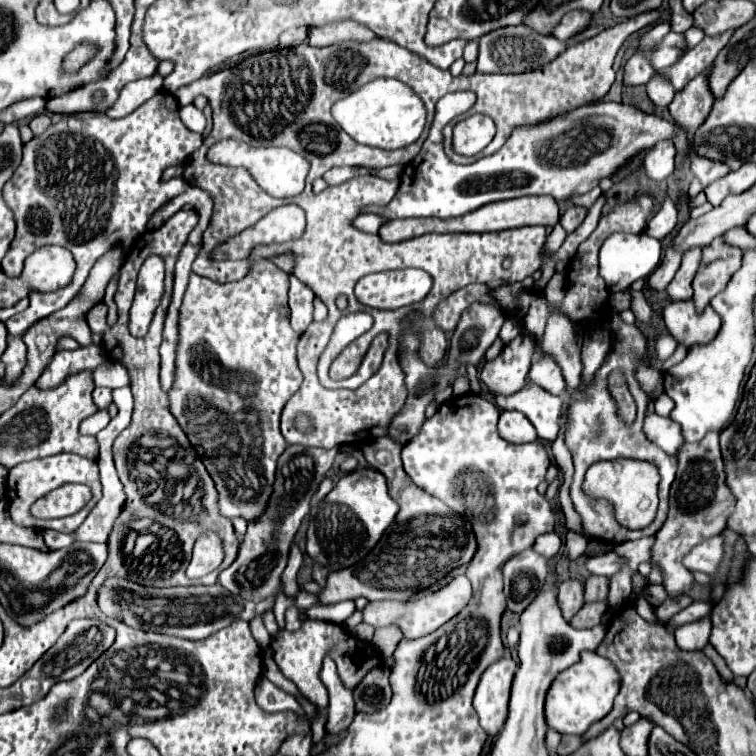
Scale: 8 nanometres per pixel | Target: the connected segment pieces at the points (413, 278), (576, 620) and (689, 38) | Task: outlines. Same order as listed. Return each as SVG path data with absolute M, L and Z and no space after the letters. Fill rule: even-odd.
M390 270L368 274L356 284L356 296L365 306L394 310L419 303L432 288L428 272L422 270Z
M594 602L594 604L584 604L578 614L570 620L570 626L574 628L594 628L600 624L600 616L606 612L608 604L606 602Z
M690 28L690 30L686 30L686 32L684 32L684 42L686 42L686 46L684 46L682 54L690 52L702 38L704 38L704 32L702 32L700 28Z

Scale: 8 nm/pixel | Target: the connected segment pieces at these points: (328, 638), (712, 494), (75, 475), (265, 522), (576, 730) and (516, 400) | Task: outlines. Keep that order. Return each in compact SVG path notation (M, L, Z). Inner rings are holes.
M306 618L300 626L300 630L292 632L292 634L276 634L272 638L272 650L274 650L274 660L280 672L292 680L298 690L320 710L324 710L328 706L328 692L326 686L320 682L318 678L318 670L322 665L322 658L328 654L336 660L338 666L338 676L342 680L342 684L346 688L356 688L362 678L374 670L376 666L380 666L380 654L374 650L374 646L358 640L356 636L352 636L344 626L326 622L322 620L313 620Z
M710 432L700 442L684 442L676 454L678 472L670 488L670 512L664 526L656 532L656 542L652 548L652 562L664 572L664 588L668 596L684 594L694 578L688 568L684 568L682 558L690 548L702 544L726 528L726 516L734 510L734 496L726 488L724 462L718 446L718 434Z
M58 454L58 456L50 456L50 458L20 462L20 464L13 467L8 473L5 494L9 500L10 517L16 524L20 524L20 526L26 528L35 528L37 530L53 529L69 534L74 532L74 530L82 524L82 520L84 520L84 518L90 514L90 510L96 506L96 502L98 502L100 496L102 496L102 490L100 490L100 488L102 488L102 486L100 486L96 462L92 462L90 458L82 458L82 456L78 456L78 454ZM71 482L80 482L80 484L90 486L90 490L92 490L90 502L88 502L78 514L72 514L72 516L66 516L66 518L58 518L58 520L46 520L46 524L38 524L40 518L34 518L34 516L30 514L30 506L32 506L38 498L42 498L42 496L48 494L48 492Z
M290 444L278 458L274 494L270 496L266 510L260 518L248 522L248 530L240 544L240 554L234 564L220 572L218 582L228 588L228 592L238 594L246 600L258 600L258 596L272 596L280 588L280 576L288 564L288 550L298 532L302 518L310 510L310 498L318 490L326 472L330 470L340 446L326 448L306 448L300 444Z
M584 652L584 658L578 664L560 672L550 684L544 706L546 724L560 734L584 734L594 722L602 720L612 710L612 702L618 690L620 674L616 666L596 652Z
M528 382L522 390L512 396L496 396L496 406L500 410L522 412L536 428L540 440L554 442L558 436L558 420L562 414L562 398L546 392L544 388Z

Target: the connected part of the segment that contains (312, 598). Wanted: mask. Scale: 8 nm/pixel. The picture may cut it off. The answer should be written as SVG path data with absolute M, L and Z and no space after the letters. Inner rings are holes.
M300 590L292 602L294 602L294 606L300 606L300 608L310 608L310 606L314 606L314 604L318 602L318 596L316 596L316 594L310 594L310 592Z

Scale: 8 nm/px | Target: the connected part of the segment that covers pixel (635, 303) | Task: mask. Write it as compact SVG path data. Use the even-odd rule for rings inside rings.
M630 292L630 296L632 296L632 312L636 314L636 320L650 322L650 326L654 326L652 324L652 308L646 302L644 294L642 292Z

